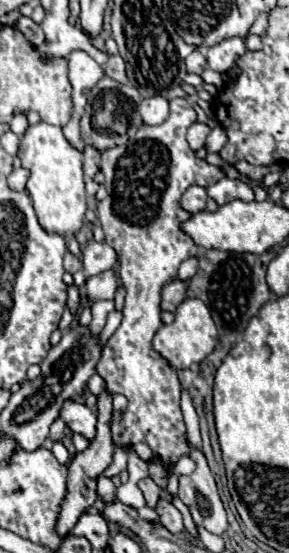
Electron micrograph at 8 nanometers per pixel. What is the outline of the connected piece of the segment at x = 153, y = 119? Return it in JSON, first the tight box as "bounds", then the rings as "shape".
{"bounds":[140,97,168,125],"shape":[[[150,97],[140,103],[140,117],[146,125],[160,125],[168,119],[168,99]]]}

